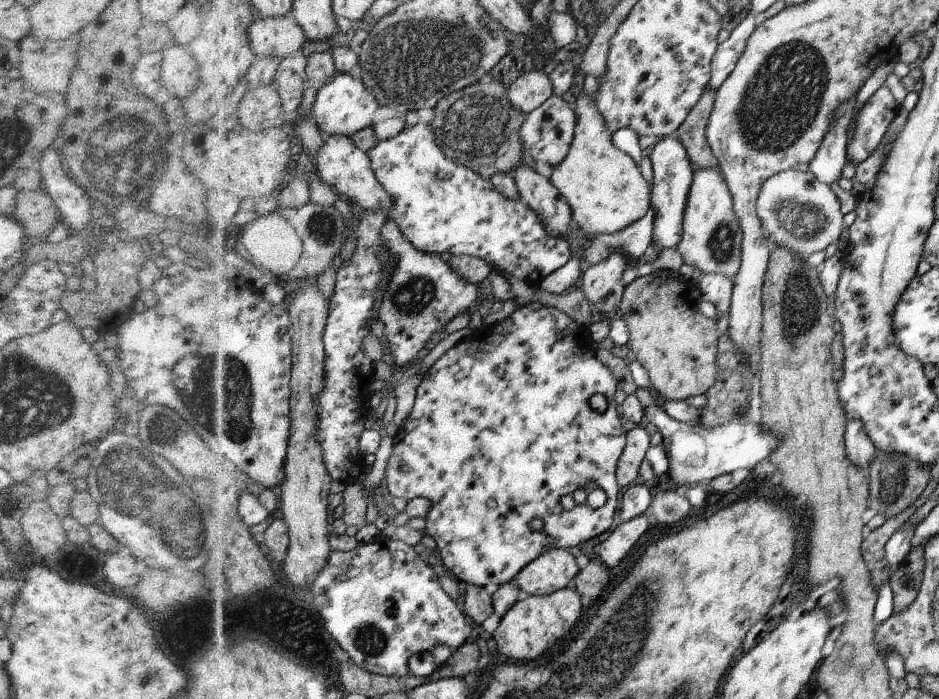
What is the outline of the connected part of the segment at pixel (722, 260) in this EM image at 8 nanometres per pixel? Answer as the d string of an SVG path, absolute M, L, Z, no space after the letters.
M712 169L694 170L683 218L683 233L677 244L683 264L698 268L703 275L718 273L732 279L740 272L743 238L733 195L724 177Z

